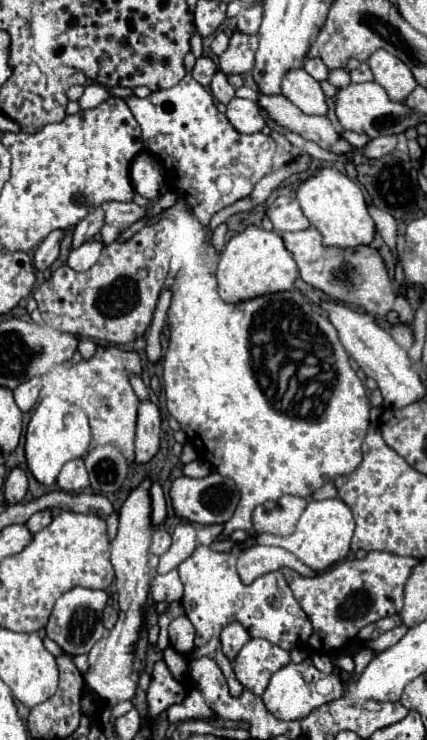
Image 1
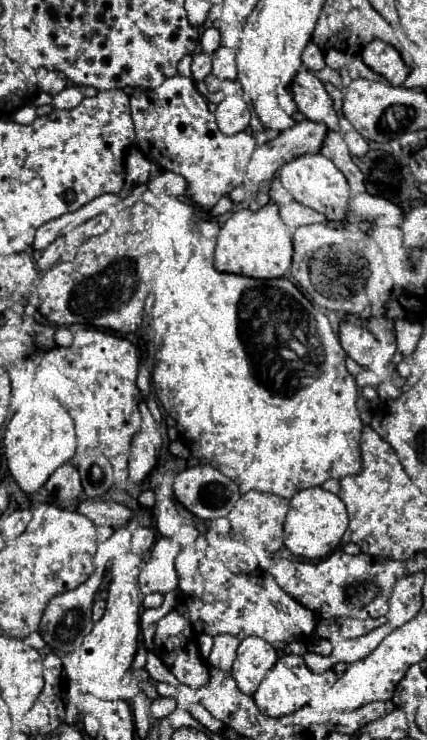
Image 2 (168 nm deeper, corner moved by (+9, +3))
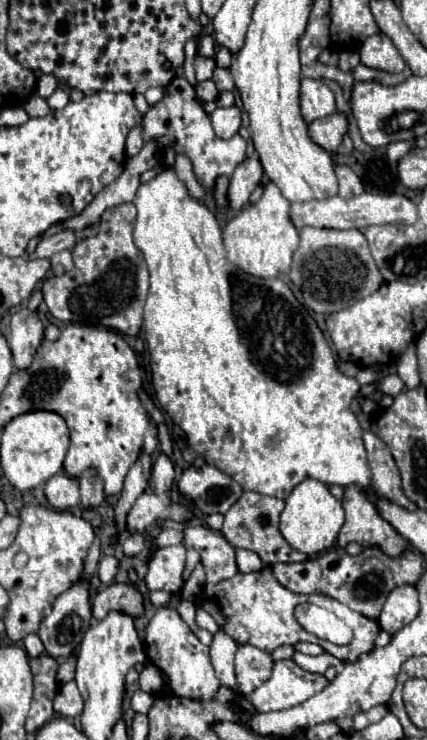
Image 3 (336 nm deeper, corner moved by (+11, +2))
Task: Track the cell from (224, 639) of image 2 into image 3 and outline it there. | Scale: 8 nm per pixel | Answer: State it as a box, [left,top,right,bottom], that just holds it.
[210,631,238,693]

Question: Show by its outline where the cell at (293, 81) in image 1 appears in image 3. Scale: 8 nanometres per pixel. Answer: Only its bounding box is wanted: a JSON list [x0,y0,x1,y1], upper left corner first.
[300,79,336,123]

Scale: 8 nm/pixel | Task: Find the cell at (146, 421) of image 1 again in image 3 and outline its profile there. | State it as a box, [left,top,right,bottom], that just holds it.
[114,453,152,535]

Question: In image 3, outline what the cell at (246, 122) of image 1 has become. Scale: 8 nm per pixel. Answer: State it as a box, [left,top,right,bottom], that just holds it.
[210,105,241,139]

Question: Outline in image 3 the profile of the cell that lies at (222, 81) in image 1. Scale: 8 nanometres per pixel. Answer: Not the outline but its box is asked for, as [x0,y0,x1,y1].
[196,81,218,103]

